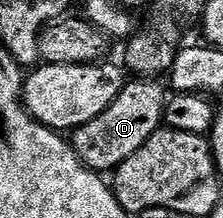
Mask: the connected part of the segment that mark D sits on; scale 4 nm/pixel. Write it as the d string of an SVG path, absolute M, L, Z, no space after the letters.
M154 79L127 80L123 84L118 98L105 111L100 115L96 115L96 119L92 119L88 123L81 125L80 128L73 130L68 144L87 169L113 171L117 169L120 163L124 163L124 159L128 159L128 155L136 155L136 151L140 151L140 147L144 143L148 143L150 136L162 125L162 111L166 106L168 96L167 90L165 88L162 90L158 84L159 82Z

